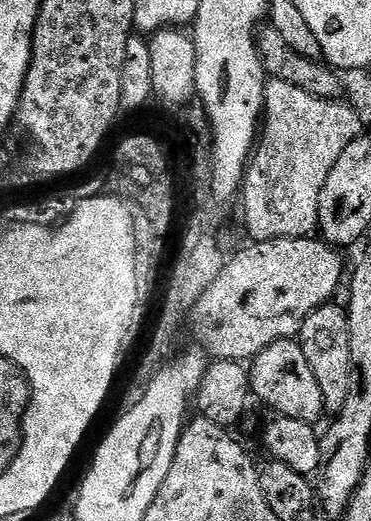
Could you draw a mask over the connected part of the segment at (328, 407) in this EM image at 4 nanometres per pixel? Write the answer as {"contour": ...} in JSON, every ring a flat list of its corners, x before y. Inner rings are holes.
{"contour":[[328,302,322,304,301,326,297,337,301,351,313,375,317,377,317,386,321,386,323,410,327,414,337,414,341,406,345,406,345,398,349,398,349,382,351,381,351,363,349,362,349,318,347,309,342,303]]}

